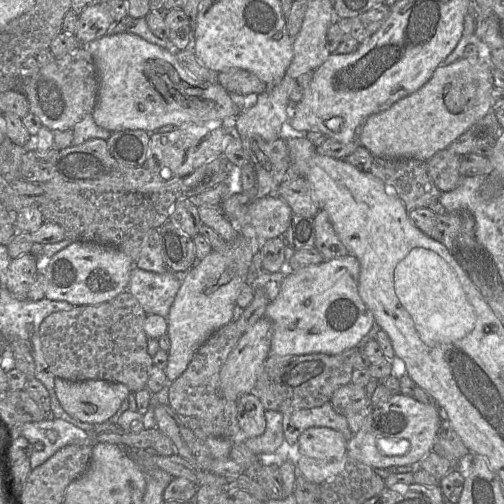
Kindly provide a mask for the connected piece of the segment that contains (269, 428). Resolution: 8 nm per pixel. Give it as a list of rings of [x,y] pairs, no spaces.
[[[265,410],[266,428],[262,435],[246,437],[243,443],[256,455],[274,453],[284,442],[283,413]]]

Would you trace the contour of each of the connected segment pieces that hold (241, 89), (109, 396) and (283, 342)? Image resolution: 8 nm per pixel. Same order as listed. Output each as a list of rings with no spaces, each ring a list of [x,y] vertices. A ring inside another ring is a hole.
[[[239,68],[215,73],[215,81],[230,94],[261,94],[268,89],[255,74]]]
[[[58,377],[55,378],[55,391],[70,416],[91,424],[108,421],[131,392],[125,384],[118,382],[70,381]]]
[[[348,254],[290,272],[264,316],[272,323],[270,354],[277,356],[340,354],[355,347],[371,330],[375,318],[359,295],[360,263]]]

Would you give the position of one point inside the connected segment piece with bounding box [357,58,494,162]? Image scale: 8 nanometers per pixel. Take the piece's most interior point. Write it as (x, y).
(458, 95)

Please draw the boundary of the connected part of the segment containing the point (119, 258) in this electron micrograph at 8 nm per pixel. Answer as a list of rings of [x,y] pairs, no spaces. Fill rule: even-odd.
[[[73,241],[50,258],[46,269],[45,297],[66,301],[73,306],[99,305],[125,291],[130,282],[134,261],[123,251],[109,245]]]

